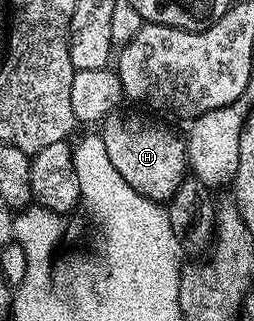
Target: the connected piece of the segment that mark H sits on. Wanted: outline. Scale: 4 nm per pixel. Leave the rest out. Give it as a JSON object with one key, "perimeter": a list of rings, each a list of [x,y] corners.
{"perimeter":[[[117,112],[107,113],[99,129],[108,159],[135,191],[152,201],[167,203],[187,175],[186,140],[159,121],[148,121],[137,113]]]}

